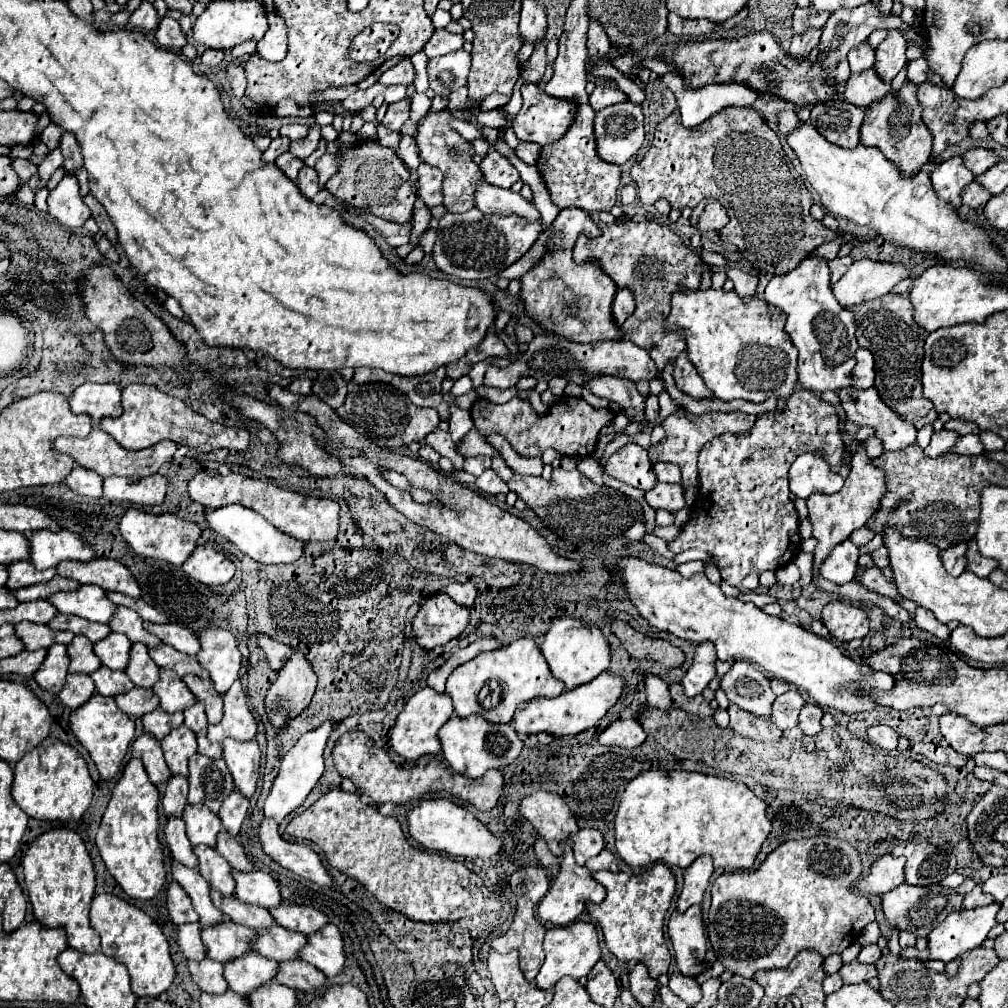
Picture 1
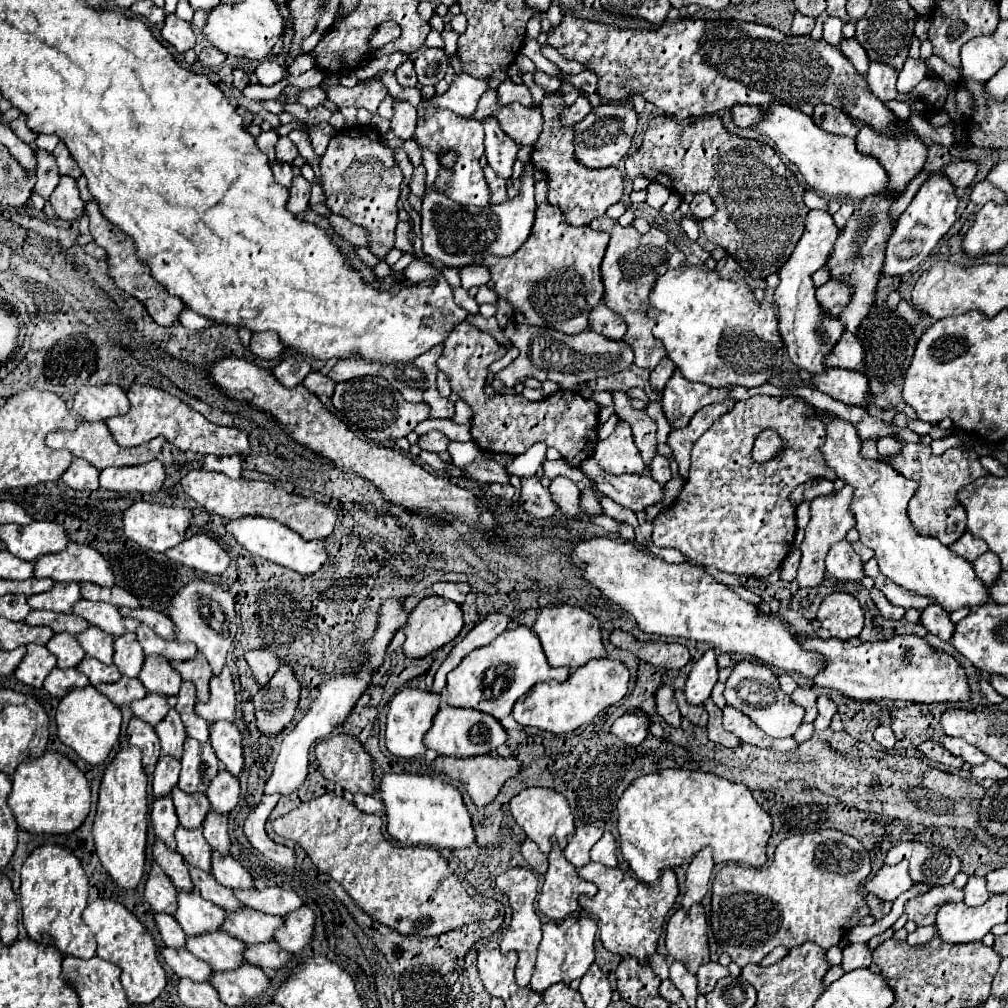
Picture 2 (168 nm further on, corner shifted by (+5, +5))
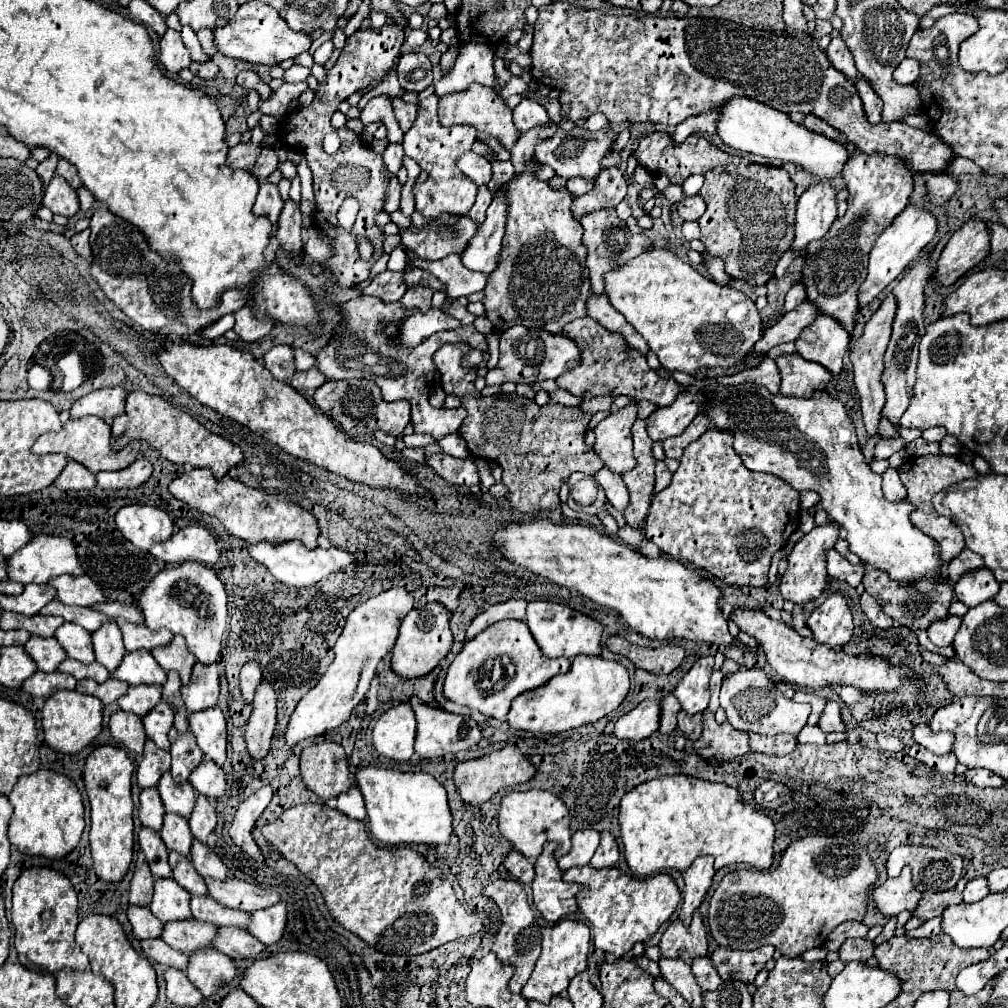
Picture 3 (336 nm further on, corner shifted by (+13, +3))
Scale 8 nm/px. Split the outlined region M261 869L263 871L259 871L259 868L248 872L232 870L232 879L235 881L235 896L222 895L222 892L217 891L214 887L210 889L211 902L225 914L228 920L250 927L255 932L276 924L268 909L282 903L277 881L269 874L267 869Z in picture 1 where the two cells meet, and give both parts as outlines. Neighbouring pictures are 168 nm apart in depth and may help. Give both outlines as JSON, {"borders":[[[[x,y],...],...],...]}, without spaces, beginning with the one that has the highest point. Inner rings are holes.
{"borders":[[[[255,868],[254,871],[232,870],[232,879],[235,881],[235,896],[244,903],[252,903],[269,909],[282,903],[277,881],[267,869]]],[[[211,887],[210,898],[213,905],[222,911],[228,920],[250,927],[255,932],[276,924],[269,910],[252,903],[244,903],[237,896],[222,895],[222,892]]]]}

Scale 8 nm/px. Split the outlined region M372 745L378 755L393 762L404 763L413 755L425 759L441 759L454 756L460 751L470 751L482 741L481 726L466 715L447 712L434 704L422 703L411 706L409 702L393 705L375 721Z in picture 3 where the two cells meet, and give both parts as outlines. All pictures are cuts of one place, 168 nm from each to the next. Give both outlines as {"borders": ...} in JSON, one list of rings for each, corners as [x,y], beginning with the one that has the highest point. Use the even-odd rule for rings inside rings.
{"borders":[[[[409,702],[393,705],[375,721],[372,745],[378,755],[404,763],[415,755],[417,720]]],[[[422,703],[412,706],[417,720],[415,755],[425,759],[441,759],[454,756],[460,751],[470,751],[482,741],[481,726],[466,715],[447,712],[434,704]]]]}

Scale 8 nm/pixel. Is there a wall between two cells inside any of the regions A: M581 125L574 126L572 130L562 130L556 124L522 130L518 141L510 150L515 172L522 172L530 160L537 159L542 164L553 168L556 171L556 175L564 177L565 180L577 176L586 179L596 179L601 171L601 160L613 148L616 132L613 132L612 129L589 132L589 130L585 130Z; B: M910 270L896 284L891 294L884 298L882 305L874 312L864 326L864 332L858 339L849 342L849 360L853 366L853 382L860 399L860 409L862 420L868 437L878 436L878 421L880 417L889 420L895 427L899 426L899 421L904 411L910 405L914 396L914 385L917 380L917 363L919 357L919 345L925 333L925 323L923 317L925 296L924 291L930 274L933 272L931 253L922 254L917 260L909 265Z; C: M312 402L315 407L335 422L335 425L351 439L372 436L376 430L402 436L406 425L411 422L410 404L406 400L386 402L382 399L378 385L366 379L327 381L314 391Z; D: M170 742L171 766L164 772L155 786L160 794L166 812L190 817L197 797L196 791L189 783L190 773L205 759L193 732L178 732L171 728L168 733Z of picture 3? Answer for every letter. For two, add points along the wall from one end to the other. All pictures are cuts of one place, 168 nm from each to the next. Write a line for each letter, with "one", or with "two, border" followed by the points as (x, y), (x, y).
A: two, border (559, 129), (536, 145), (533, 152), (535, 158)
B: two, border (892, 292), (896, 310), (882, 356), (880, 380), (885, 402), (881, 415)
C: one
D: two, border (169, 770), (172, 778), (177, 783), (184, 780), (188, 781)

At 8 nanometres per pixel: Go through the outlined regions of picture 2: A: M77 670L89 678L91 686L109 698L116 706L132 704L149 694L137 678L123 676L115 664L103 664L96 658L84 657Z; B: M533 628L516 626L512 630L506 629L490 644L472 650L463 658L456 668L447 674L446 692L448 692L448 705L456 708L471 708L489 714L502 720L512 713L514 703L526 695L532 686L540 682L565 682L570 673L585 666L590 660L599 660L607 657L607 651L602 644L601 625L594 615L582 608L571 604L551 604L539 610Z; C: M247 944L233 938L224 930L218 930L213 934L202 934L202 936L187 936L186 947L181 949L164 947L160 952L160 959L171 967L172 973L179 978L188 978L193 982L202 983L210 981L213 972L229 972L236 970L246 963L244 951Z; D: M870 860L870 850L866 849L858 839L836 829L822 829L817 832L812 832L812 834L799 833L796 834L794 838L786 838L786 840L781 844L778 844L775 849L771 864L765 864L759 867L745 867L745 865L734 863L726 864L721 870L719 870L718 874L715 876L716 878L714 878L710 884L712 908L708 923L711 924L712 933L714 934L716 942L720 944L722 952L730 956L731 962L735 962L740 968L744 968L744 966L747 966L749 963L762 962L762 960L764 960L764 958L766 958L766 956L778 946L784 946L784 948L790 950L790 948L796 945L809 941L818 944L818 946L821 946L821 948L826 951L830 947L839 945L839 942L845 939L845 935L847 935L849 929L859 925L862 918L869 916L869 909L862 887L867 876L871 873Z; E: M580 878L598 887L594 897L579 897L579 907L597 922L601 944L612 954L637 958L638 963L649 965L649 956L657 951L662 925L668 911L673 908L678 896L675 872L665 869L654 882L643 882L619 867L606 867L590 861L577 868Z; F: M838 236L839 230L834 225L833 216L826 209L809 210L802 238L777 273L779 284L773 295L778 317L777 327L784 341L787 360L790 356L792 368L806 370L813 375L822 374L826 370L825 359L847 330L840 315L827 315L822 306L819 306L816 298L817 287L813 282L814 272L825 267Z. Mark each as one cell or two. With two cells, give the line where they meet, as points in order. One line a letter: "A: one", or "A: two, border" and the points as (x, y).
A: two, border (122, 675), (117, 681), (102, 682), (95, 687)
B: two, border (532, 628), (532, 631), (539, 639), (546, 660), (552, 666), (564, 666), (570, 672)
C: two, border (184, 948), (203, 959), (213, 971)
D: one
E: one
F: one

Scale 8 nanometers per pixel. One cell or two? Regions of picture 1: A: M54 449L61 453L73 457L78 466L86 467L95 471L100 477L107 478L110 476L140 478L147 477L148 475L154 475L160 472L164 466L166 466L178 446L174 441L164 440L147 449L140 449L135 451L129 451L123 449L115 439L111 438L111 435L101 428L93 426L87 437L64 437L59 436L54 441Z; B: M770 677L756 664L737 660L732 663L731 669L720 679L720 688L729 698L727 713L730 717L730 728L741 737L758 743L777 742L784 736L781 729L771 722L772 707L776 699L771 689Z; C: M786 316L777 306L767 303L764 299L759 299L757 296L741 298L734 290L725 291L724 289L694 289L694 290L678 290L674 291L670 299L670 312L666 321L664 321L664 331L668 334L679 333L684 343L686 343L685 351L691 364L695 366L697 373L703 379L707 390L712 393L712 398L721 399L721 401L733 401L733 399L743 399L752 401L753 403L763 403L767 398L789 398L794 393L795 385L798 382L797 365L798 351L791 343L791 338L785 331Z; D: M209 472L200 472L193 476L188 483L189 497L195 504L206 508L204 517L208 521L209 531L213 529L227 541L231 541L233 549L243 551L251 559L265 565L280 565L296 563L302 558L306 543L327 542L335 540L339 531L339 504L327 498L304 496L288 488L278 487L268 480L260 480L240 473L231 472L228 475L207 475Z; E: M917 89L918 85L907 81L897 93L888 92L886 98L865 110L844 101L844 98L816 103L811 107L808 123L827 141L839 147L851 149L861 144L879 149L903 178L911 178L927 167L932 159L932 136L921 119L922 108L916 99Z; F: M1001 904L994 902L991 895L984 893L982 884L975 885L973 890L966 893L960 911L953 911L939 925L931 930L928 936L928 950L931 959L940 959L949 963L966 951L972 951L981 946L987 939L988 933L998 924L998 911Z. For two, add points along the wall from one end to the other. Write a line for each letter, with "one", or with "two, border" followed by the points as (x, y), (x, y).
A: one
B: two, border (730, 704), (734, 703), (752, 714), (769, 718)
C: one
D: two, border (206, 509), (238, 503), (259, 512), (286, 534), (306, 542)
E: two, border (864, 110), (862, 123), (859, 127), (860, 143)
F: two, border (993, 902), (975, 908), (962, 908)

